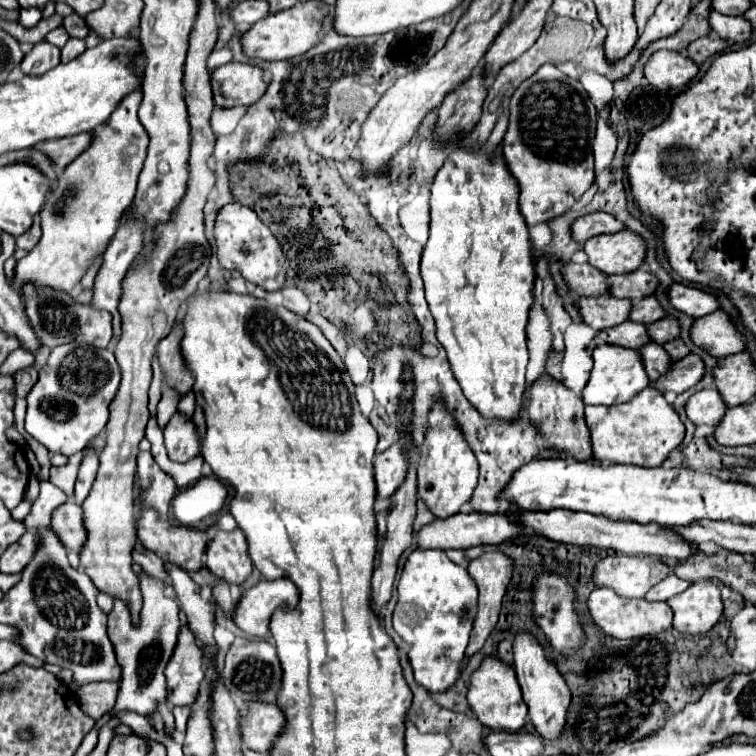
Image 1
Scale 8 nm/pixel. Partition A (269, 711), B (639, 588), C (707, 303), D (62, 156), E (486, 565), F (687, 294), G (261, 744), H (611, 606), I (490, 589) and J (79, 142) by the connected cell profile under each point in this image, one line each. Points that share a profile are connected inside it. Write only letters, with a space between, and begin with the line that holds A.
A G
B
C F
D J
E I
H

